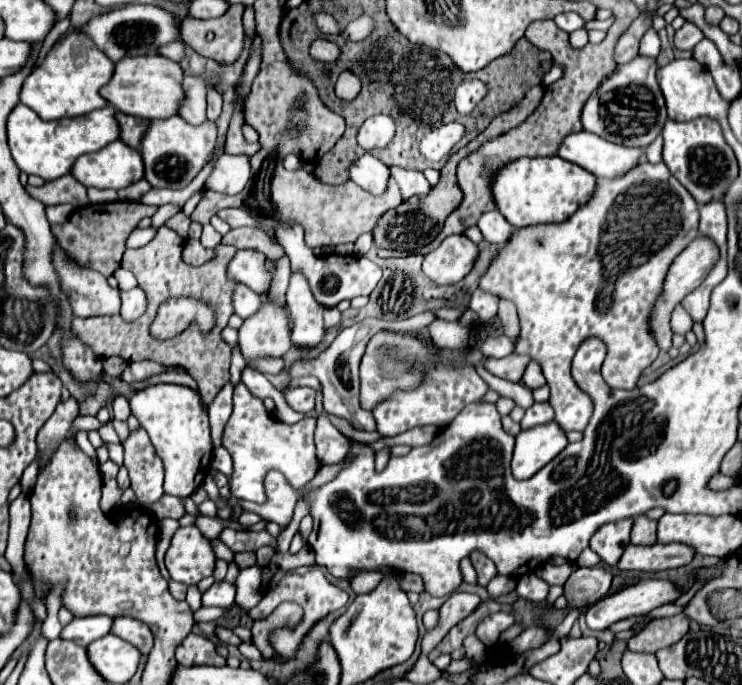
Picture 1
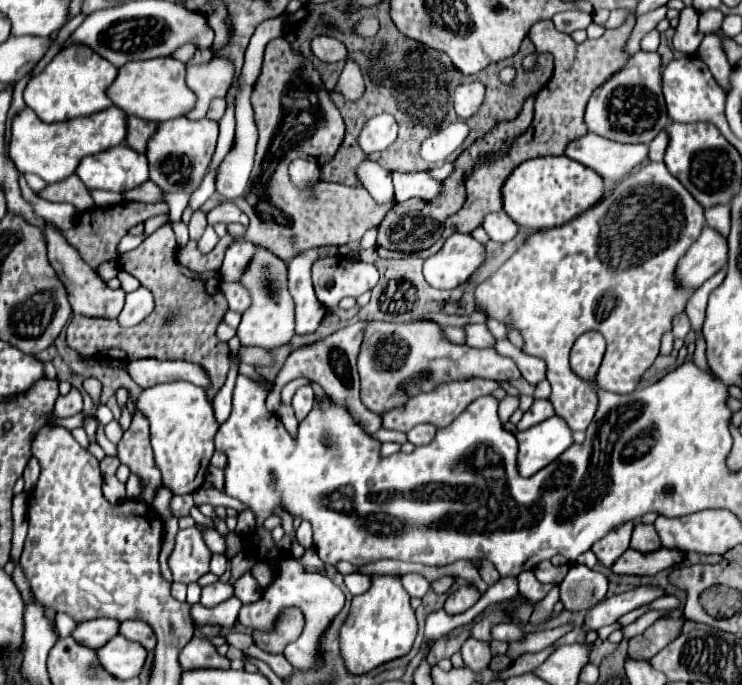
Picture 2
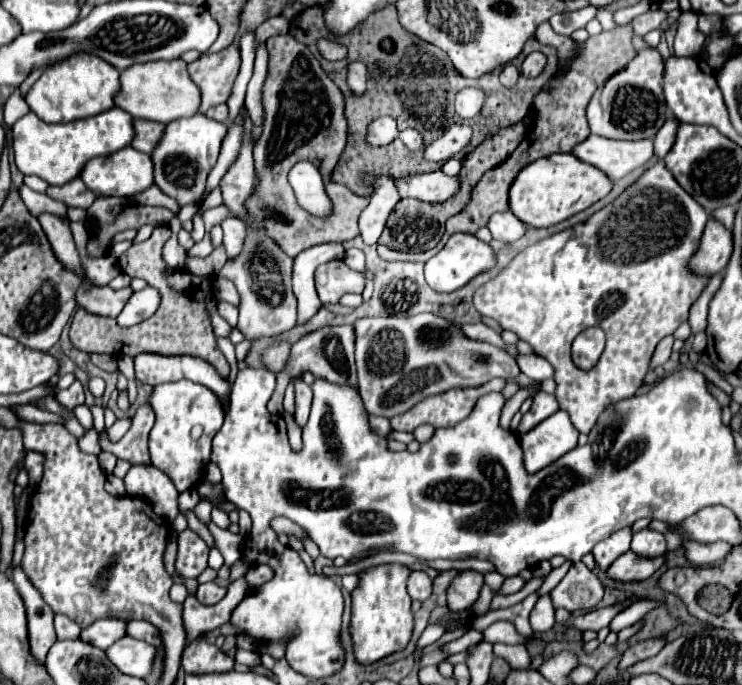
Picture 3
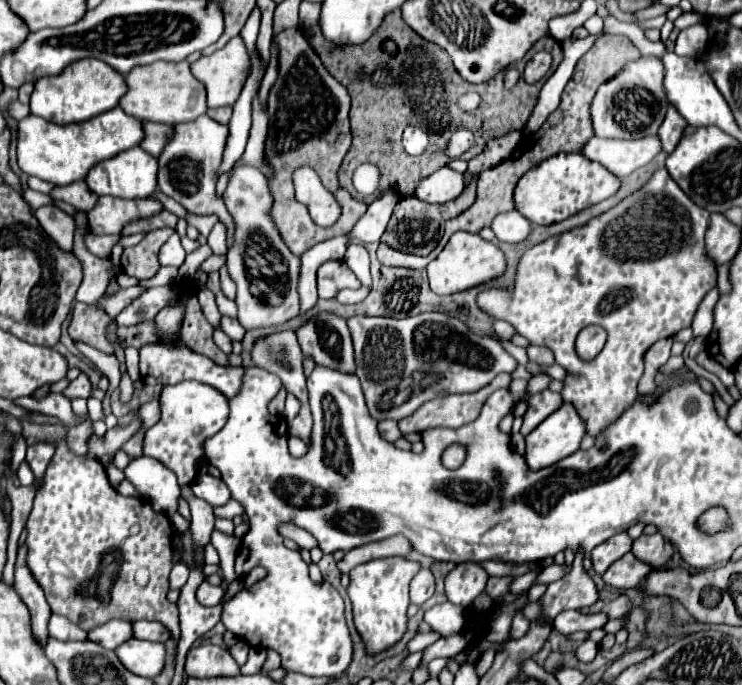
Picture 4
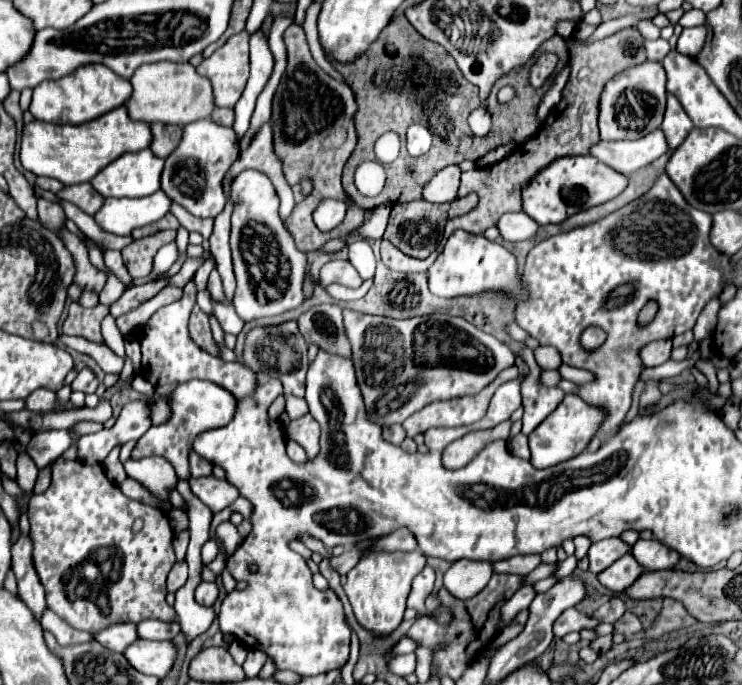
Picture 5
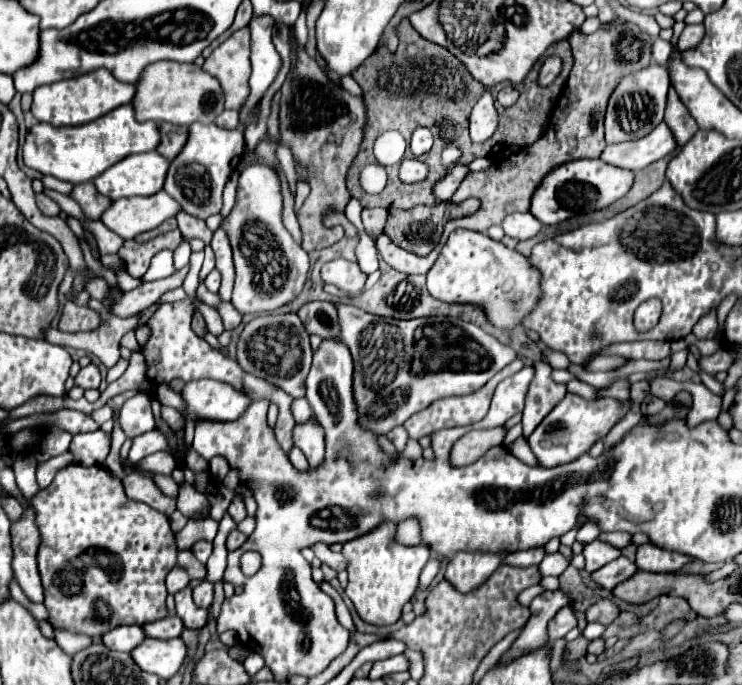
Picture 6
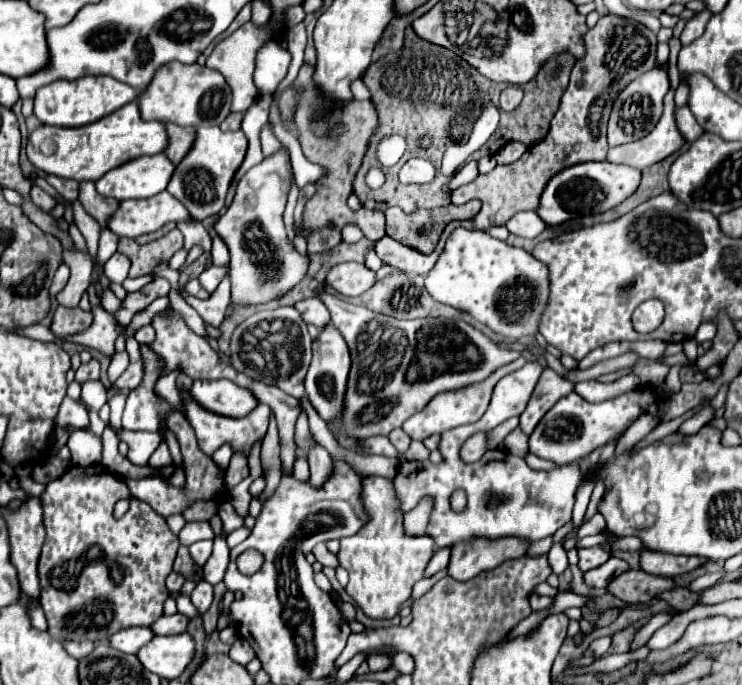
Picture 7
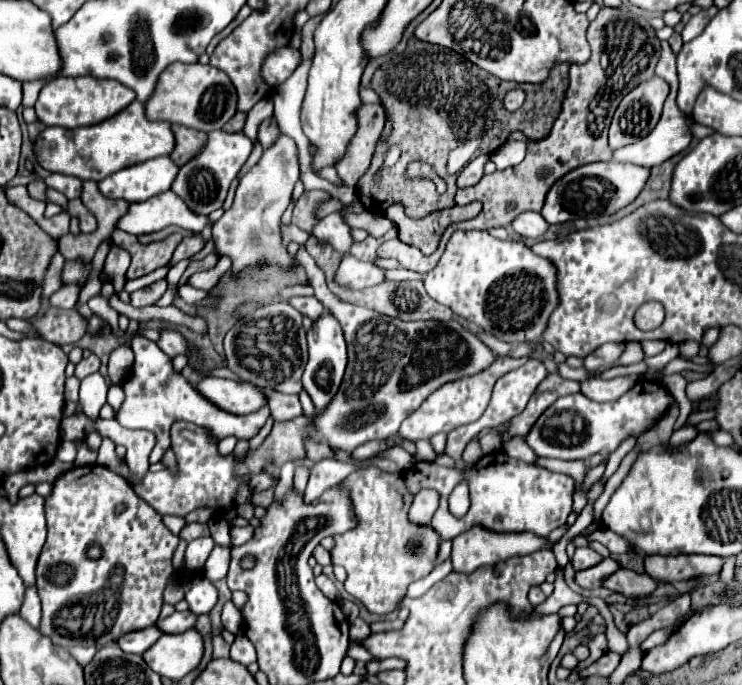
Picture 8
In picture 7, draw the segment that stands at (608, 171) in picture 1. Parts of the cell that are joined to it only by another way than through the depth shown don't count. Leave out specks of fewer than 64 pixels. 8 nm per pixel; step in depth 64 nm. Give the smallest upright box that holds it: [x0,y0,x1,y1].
[606,90,684,170]

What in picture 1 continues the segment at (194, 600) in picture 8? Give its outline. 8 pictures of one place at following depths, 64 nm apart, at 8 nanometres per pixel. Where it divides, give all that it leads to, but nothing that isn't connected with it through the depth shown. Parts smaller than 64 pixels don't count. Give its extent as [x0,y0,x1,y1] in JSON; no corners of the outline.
[202,580,236,606]

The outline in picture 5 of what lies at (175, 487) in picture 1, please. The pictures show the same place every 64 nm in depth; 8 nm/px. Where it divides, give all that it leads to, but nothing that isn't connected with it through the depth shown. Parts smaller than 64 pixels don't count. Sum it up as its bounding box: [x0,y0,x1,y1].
[132,380,236,480]

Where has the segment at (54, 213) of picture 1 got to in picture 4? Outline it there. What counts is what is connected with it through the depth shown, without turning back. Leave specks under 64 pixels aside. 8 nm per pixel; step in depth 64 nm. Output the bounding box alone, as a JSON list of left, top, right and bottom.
[24,188,54,210]

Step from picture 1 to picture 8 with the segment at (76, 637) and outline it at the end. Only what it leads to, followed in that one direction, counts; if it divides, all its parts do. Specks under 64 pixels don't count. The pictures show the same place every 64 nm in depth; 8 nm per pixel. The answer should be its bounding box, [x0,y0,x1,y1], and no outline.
[118,626,162,654]

